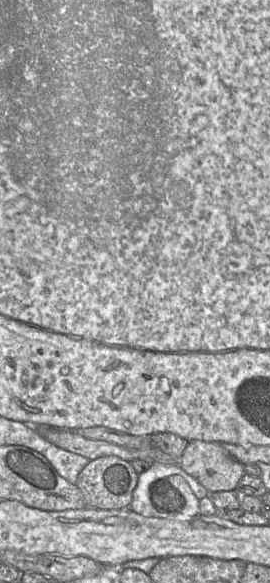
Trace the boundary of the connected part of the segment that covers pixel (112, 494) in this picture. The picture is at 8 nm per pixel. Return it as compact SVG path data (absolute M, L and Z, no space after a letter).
M102 456L89 461L80 472L76 486L81 491L87 507L101 510L124 510L131 505L137 483L138 474L130 462L116 456Z

